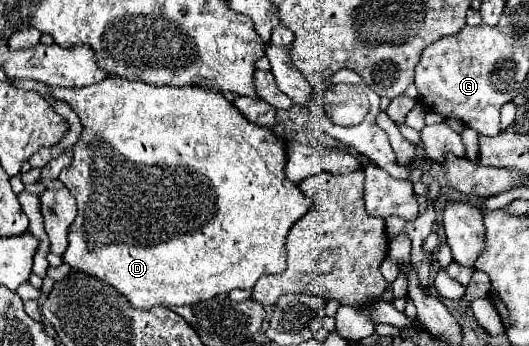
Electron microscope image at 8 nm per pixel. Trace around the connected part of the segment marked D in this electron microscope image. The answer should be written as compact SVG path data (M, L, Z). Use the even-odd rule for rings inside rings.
M109 76L103 82L87 88L57 88L47 86L53 98L65 100L83 124L79 140L69 148L73 156L71 164L59 174L59 180L71 190L77 200L77 216L69 226L69 248L63 254L65 264L77 268L85 274L97 276L117 288L127 300L141 310L155 306L185 306L211 300L213 296L227 294L233 288L253 288L259 276L277 274L285 270L285 238L289 228L307 212L311 200L299 190L297 184L291 184L285 176L285 148L269 128L257 126L243 118L237 108L219 94L217 88L199 88L199 86L153 86L145 82L131 82L127 78Z

